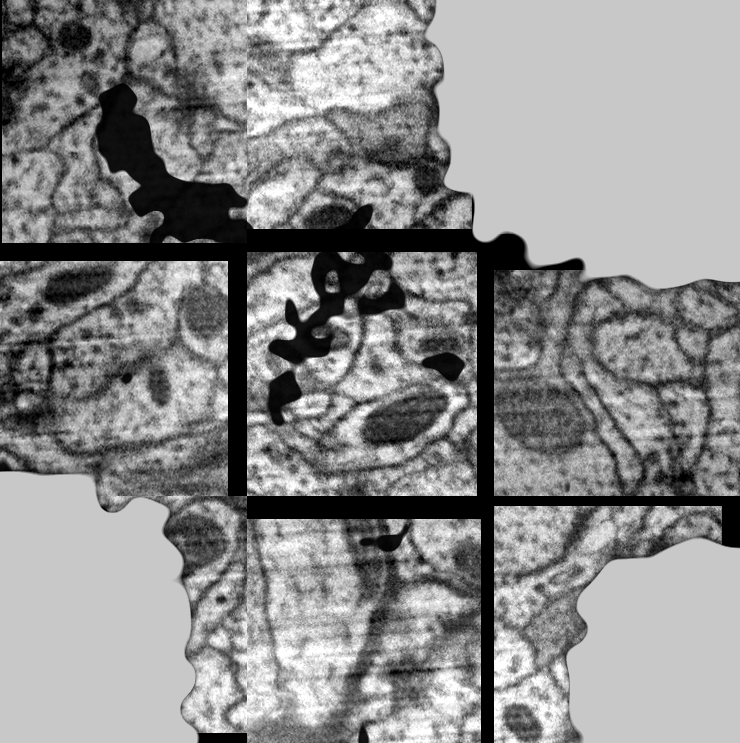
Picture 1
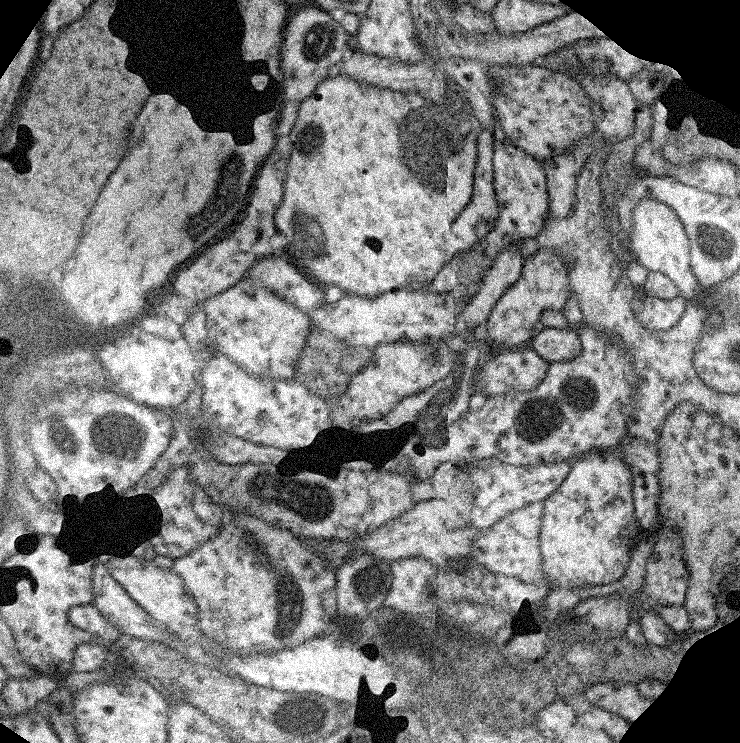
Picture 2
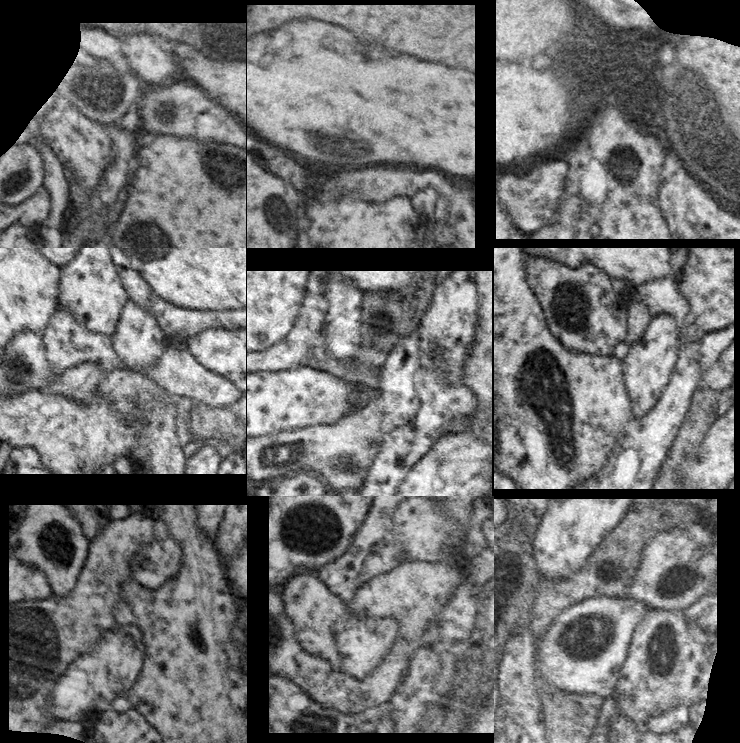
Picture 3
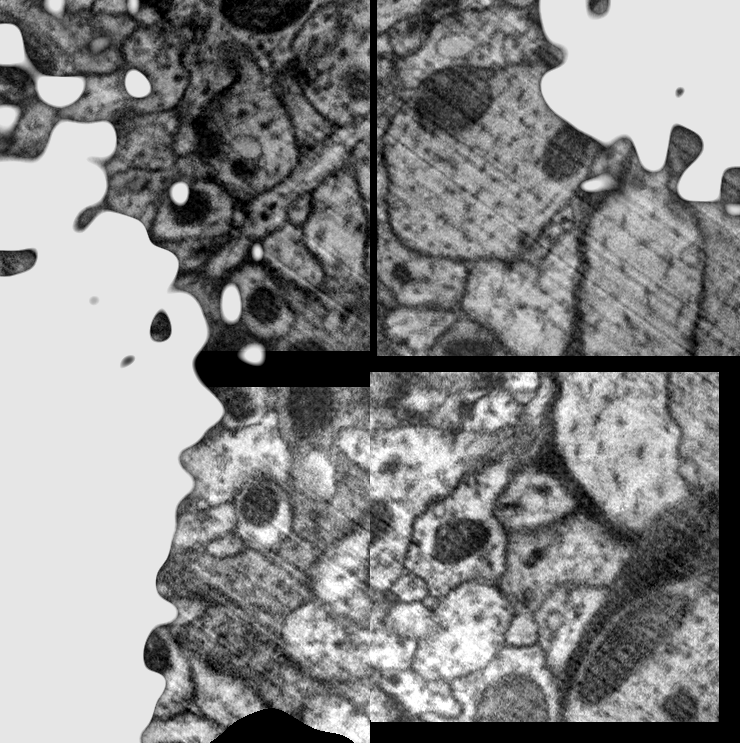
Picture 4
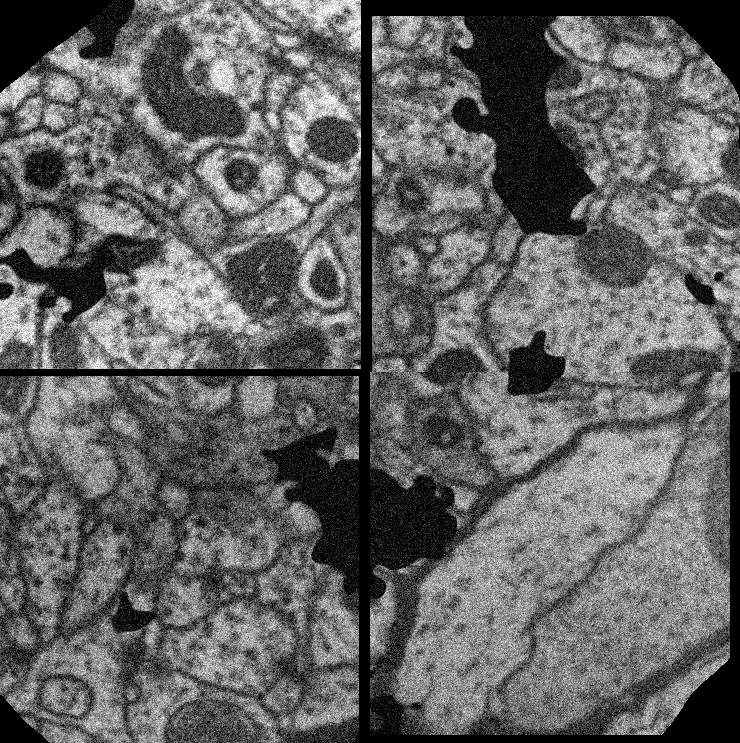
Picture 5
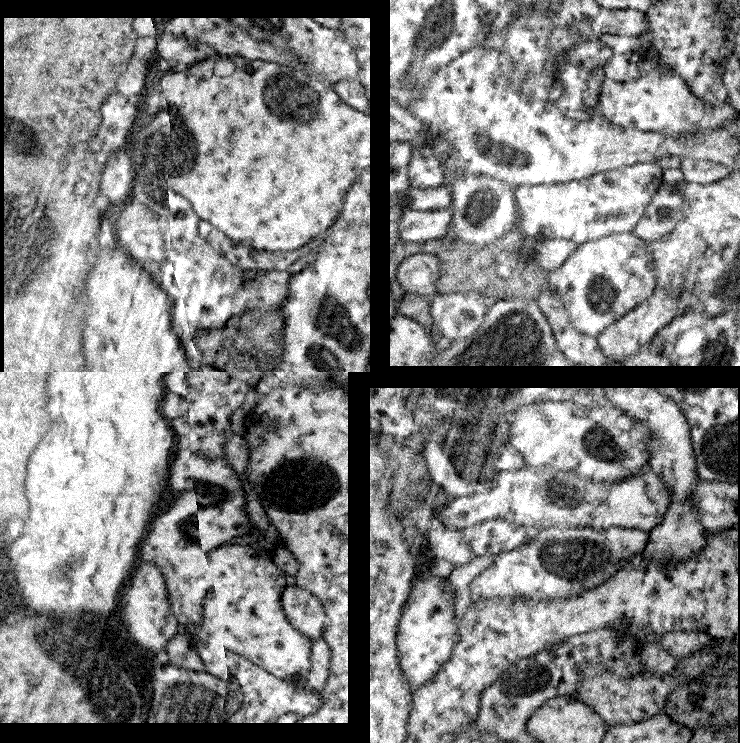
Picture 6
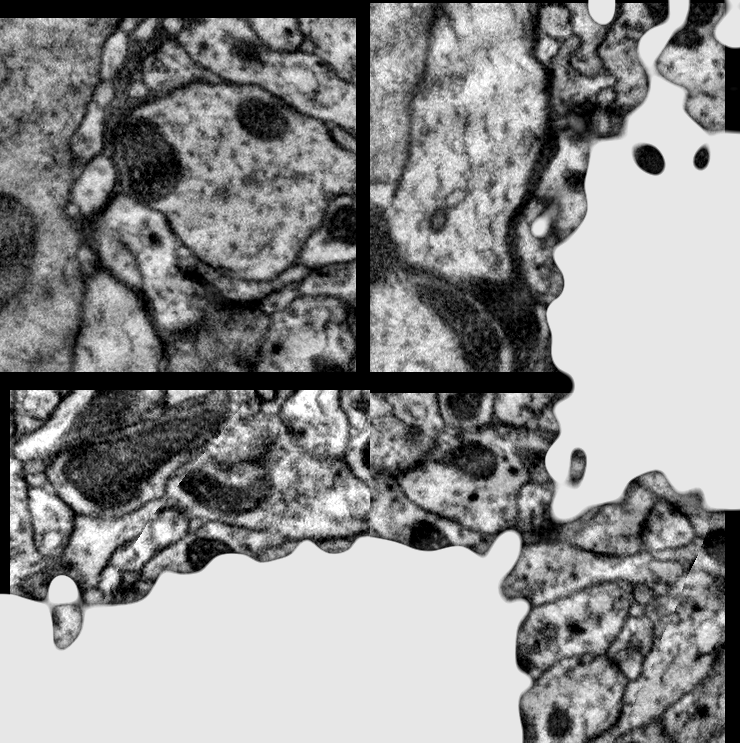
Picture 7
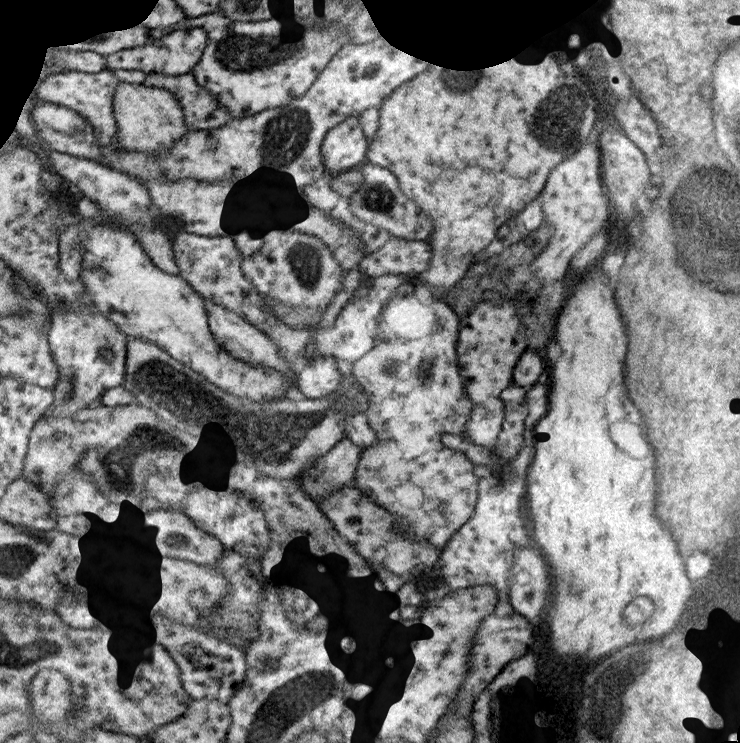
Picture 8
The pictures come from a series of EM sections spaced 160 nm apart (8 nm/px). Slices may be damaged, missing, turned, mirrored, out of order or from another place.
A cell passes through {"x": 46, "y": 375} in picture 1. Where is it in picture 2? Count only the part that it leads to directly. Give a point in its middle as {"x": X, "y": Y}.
{"x": 179, "y": 517}

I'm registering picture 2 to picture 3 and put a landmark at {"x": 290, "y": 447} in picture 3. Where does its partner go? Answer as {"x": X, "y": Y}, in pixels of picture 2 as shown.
{"x": 462, "y": 338}

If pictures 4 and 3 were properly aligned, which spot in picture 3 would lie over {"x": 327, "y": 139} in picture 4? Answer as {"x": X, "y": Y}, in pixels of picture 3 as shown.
{"x": 152, "y": 343}

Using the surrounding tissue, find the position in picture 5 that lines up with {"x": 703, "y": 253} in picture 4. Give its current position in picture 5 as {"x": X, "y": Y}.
{"x": 661, "y": 524}

